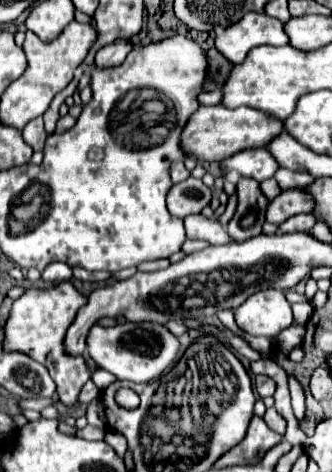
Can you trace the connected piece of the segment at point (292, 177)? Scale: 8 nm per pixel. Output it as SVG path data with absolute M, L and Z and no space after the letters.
M278 169L278 173L274 173L274 179L278 181L278 185L282 189L308 187L314 181L314 177L310 177L308 173L298 173L298 171L290 171L290 169Z

